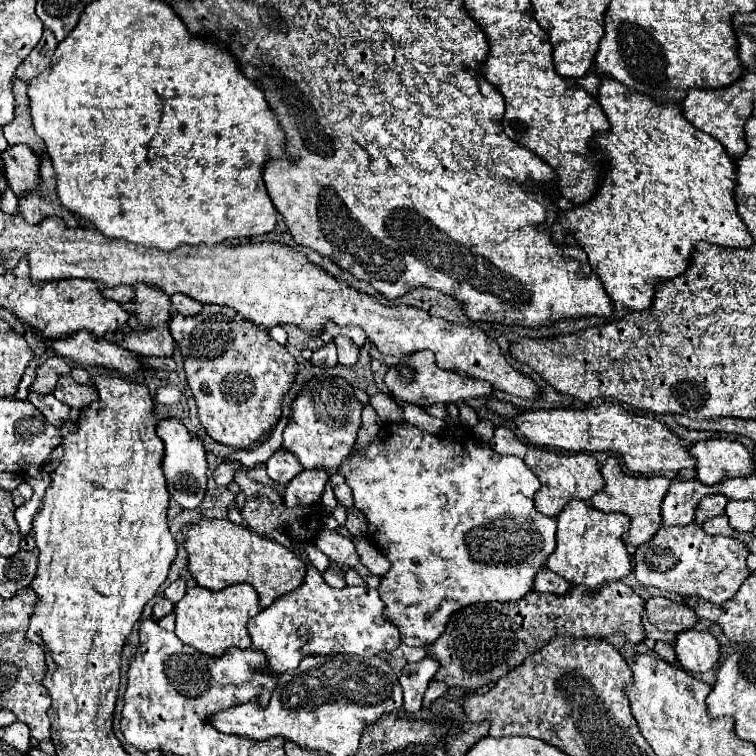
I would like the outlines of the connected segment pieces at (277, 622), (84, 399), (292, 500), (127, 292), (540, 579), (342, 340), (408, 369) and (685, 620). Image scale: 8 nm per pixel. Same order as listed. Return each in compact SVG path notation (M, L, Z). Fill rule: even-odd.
M307 566L303 584L279 596L269 608L263 608L247 622L253 648L263 650L267 656L267 672L283 674L299 666L305 656L331 656L331 654L355 654L363 658L377 656L379 652L391 652L399 648L401 636L385 616L385 604L379 592L367 586L345 586L341 590L331 588L323 576Z
M63 376L53 392L53 396L65 404L69 404L71 408L75 410L83 410L87 408L91 402L97 400L97 392L95 392L95 386L91 384L77 384L73 382L71 376Z
M303 470L299 472L289 484L283 494L287 506L299 506L299 504L317 504L321 502L323 488L327 484L327 472L323 470Z
M117 286L117 288L103 288L103 290L101 290L101 294L103 294L105 298L111 298L111 300L119 302L119 304L131 302L131 300L133 300L133 296L135 296L133 288L127 288L127 286Z
M541 568L535 574L535 582L533 582L533 590L537 592L555 592L555 594L565 594L569 590L569 582L563 580L561 576L557 576L555 572L551 572L549 568Z
M345 334L337 336L335 344L337 344L337 352L339 352L339 364L353 366L359 360L359 346L349 336L345 336Z
M419 350L419 352L403 356L399 364L395 364L387 370L385 384L391 392L391 396L395 396L403 402L417 404L417 406L429 406L429 404L437 404L437 402L447 404L447 402L483 398L483 396L491 396L491 392L493 392L493 388L481 378L463 376L463 374L457 374L457 372L451 372L451 370L441 370L439 366L435 366L433 352L429 352L429 350Z
M663 596L649 598L645 602L647 618L651 624L655 624L663 632L683 632L695 626L697 614L683 602L673 602Z

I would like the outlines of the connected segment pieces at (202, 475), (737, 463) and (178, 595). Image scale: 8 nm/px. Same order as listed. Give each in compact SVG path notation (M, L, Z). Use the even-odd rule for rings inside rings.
M177 416L163 418L157 424L157 436L165 444L163 474L167 478L167 490L171 494L171 498L181 506L181 510L197 508L207 490L207 454L205 454L203 442L199 438L195 438Z
M709 438L689 448L689 454L697 460L697 478L711 486L723 478L753 474L755 464L747 448L735 440Z
M181 578L175 580L169 588L165 588L165 598L171 600L173 604L177 604L183 596L185 596L185 582Z

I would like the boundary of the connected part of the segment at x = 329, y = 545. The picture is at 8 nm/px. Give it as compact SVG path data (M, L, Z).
M323 528L319 534L317 534L317 540L315 540L315 546L327 554L335 564L339 566L347 566L347 568L355 568L361 564L361 558L357 554L357 548L355 544L341 536L339 532L335 530L327 530Z

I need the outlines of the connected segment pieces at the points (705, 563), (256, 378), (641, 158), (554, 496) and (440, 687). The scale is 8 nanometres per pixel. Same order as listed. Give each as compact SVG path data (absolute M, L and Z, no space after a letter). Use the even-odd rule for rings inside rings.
M691 522L687 526L661 526L649 544L641 544L635 554L635 576L645 586L655 586L663 592L675 592L683 598L699 596L711 604L723 604L737 594L737 588L751 576L745 560L749 548L745 542L725 536L711 536Z
M205 304L201 314L191 318L173 314L169 332L183 354L199 420L213 440L237 448L251 446L275 428L281 418L281 398L297 374L297 362L285 346L267 336L263 326L239 318L231 308Z
M601 76L597 100L609 120L609 130L589 140L595 162L603 166L601 180L591 200L559 214L551 226L551 240L561 244L563 236L571 234L587 254L589 266L599 276L607 296L629 310L645 310L651 306L653 282L679 276L689 264L695 242L705 240L721 242L729 248L749 248L753 238L733 204L733 160L719 140L689 124L679 104L657 104L651 96L625 88L611 76Z
M497 428L493 438L489 440L489 446L497 454L503 454L503 456L511 454L521 458L535 472L535 476L541 480L541 488L535 494L535 508L545 516L557 516L567 506L569 500L573 498L589 500L593 494L601 492L603 488L603 478L599 474L599 466L593 454L557 454L557 452L541 450L521 442L509 428Z
M431 682L431 684L429 684L429 688L427 688L427 692L425 692L425 698L423 698L423 708L427 710L427 708L431 706L431 702L433 702L433 700L437 700L439 696L443 696L443 694L445 694L445 690L447 690L447 686L445 686L445 684Z

